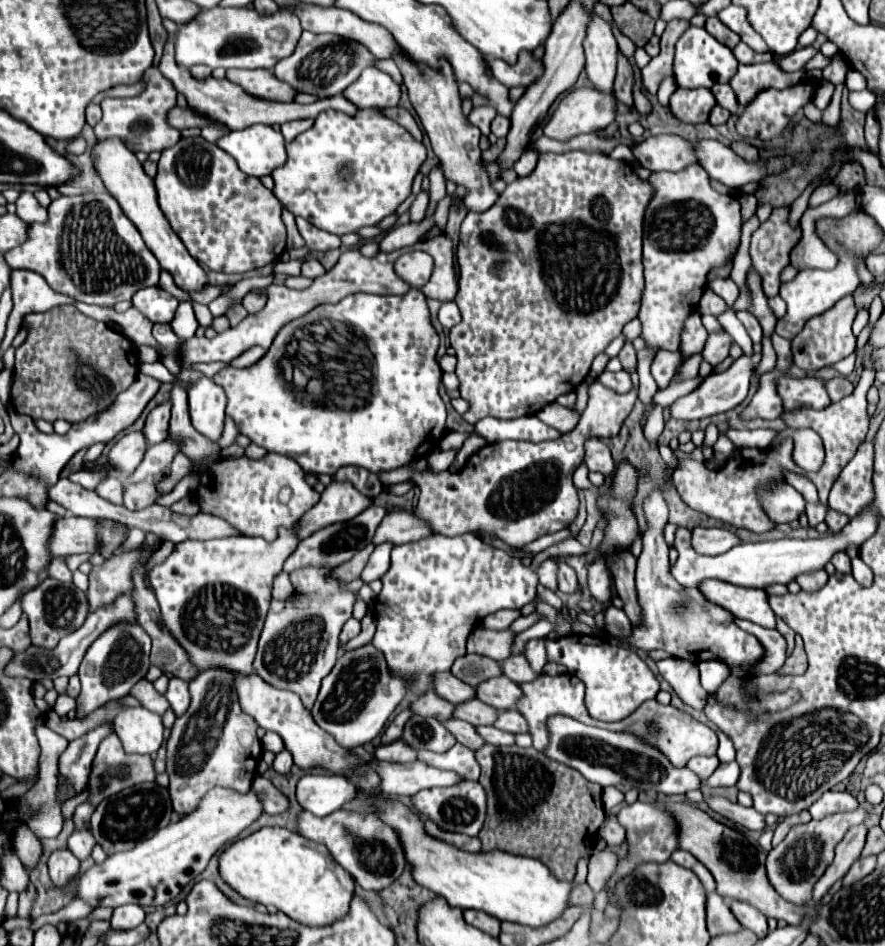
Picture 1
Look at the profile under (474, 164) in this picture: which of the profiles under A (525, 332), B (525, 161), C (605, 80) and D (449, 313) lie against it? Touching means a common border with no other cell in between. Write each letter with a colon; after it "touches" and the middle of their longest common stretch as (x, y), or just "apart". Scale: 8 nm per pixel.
A: touches (487, 209)
B: apart
C: apart
D: apart

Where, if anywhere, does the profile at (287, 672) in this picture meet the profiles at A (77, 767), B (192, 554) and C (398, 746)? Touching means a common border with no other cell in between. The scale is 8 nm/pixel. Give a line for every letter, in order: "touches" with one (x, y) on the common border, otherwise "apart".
A: apart
B: touches (258, 642)
C: apart

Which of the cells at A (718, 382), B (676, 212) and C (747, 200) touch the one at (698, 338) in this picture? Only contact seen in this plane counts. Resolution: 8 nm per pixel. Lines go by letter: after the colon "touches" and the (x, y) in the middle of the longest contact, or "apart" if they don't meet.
A: apart
B: touches (682, 328)
C: apart

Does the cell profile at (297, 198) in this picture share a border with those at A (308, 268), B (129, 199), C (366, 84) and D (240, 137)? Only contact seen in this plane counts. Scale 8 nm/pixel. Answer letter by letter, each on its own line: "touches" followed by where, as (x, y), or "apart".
A: apart
B: apart
C: touches (370, 107)
D: touches (285, 161)

